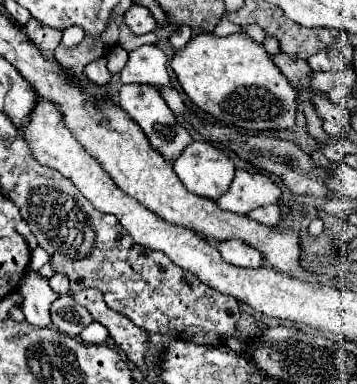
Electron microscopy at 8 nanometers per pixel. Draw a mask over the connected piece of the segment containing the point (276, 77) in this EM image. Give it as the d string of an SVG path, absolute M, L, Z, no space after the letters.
M197 34L175 54L171 68L175 70L181 88L193 100L193 104L197 104L203 112L219 118L227 126L241 130L287 130L295 124L297 90L271 62L271 56L265 52L265 48L243 34L231 34L223 38L213 34Z

